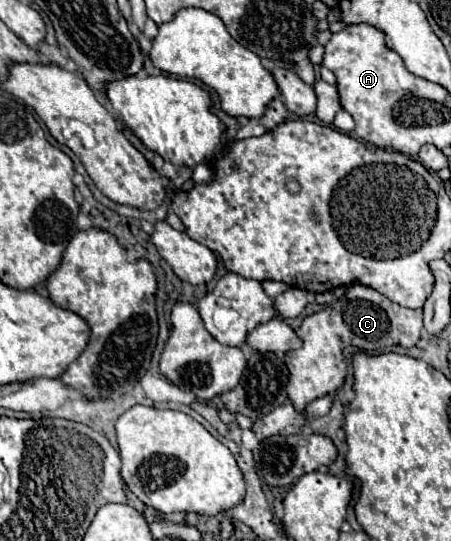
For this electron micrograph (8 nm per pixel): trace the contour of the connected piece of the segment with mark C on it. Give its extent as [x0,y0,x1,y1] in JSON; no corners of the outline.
[285,283,423,411]

